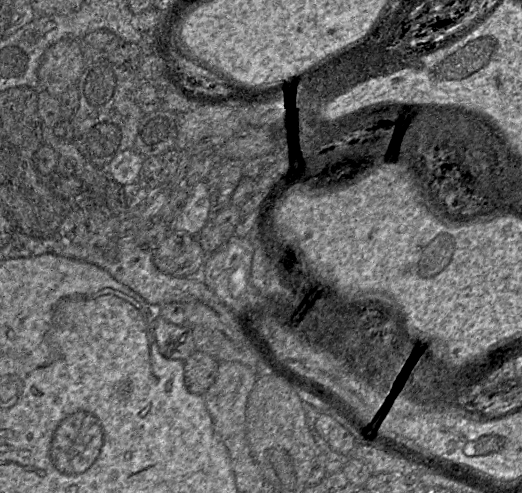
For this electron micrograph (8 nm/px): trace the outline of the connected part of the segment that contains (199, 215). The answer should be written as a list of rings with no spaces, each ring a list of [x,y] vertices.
[[[205,181],[188,189],[188,197],[179,213],[169,222],[171,231],[197,236],[210,217],[209,190]]]

